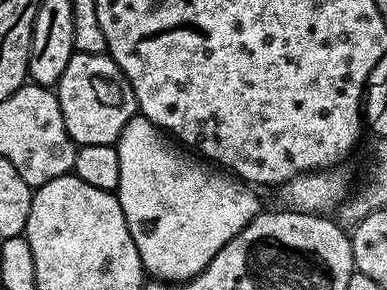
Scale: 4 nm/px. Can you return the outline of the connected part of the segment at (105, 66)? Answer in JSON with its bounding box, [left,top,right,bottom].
[55,52,139,146]

